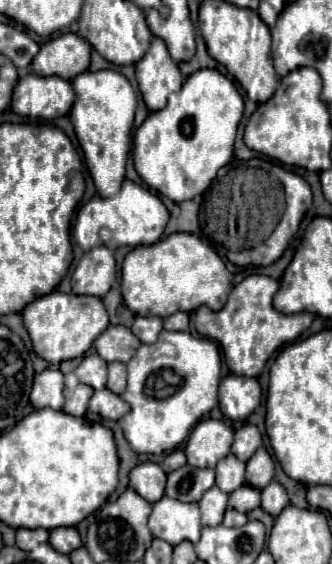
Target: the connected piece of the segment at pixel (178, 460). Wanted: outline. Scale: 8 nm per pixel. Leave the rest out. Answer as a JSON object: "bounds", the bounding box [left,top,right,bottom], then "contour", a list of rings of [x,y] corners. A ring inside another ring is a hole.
{"bounds":[161,450,187,474],"contour":[[[175,450],[175,452],[171,452],[165,460],[163,460],[163,464],[161,464],[161,468],[169,474],[169,472],[173,472],[173,470],[177,470],[177,468],[181,468],[183,464],[185,464],[187,460],[185,460],[185,454],[181,452],[181,450]]]}

